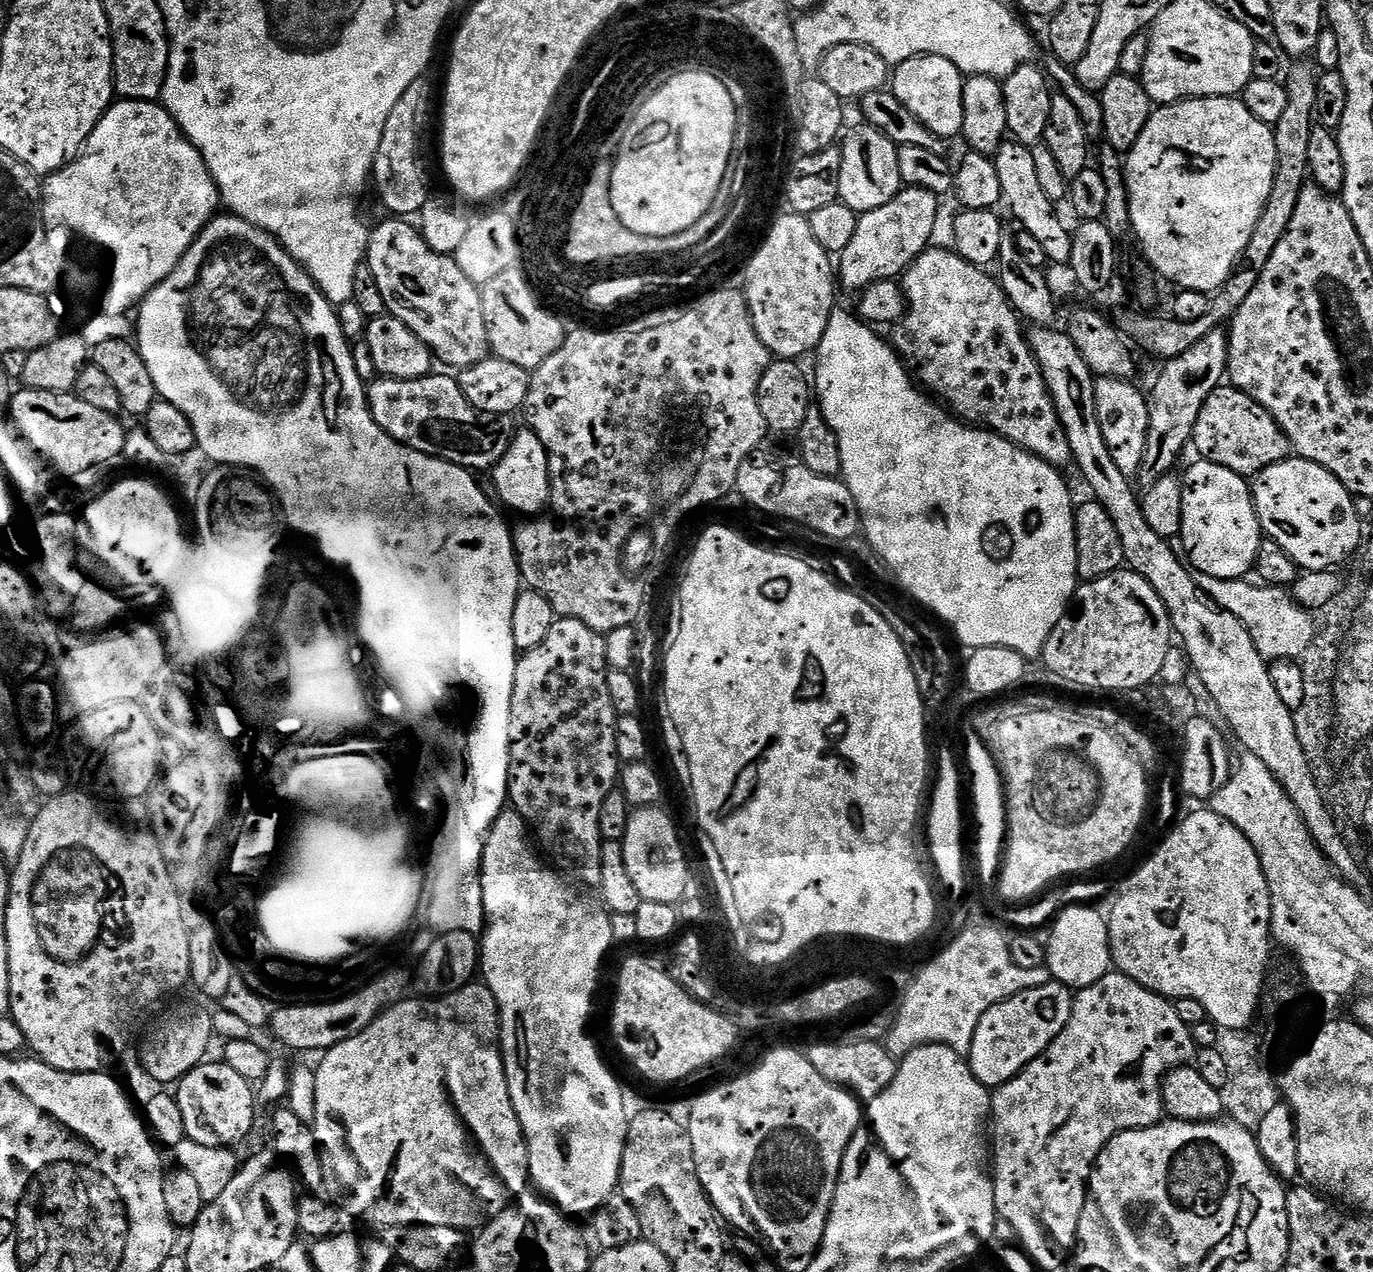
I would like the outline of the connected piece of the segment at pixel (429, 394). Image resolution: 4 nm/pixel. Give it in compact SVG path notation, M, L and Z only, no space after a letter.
M429 374L422 378L403 380L393 376L380 376L367 385L368 405L372 411L374 422L386 430L401 444L414 446L418 451L428 456L447 458L451 464L458 464L461 468L471 470L473 473L487 473L493 469L497 462L506 454L508 444L511 443L513 433L509 430L503 419L497 418L489 412L480 412L466 398L460 389L460 381L455 375L436 376Z

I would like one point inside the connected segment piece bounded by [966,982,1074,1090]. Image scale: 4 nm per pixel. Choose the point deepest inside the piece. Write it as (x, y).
(1013, 1032)

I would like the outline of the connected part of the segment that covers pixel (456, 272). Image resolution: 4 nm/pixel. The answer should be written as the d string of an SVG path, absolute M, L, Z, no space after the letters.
M387 218L368 234L368 251L366 263L374 274L380 291L379 299L391 315L397 316L413 334L427 344L433 357L440 360L452 370L471 368L480 360L487 360L490 355L488 342L488 323L484 313L484 298L481 289L468 277L456 261L455 255L435 252L421 236L415 223L404 218Z

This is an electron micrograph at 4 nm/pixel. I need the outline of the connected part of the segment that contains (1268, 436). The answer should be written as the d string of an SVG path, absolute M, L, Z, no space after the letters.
M1231 386L1218 387L1210 398L1206 398L1192 431L1191 443L1194 448L1196 444L1203 459L1226 466L1245 478L1290 456L1288 439L1275 418L1261 404L1254 402L1254 398Z

